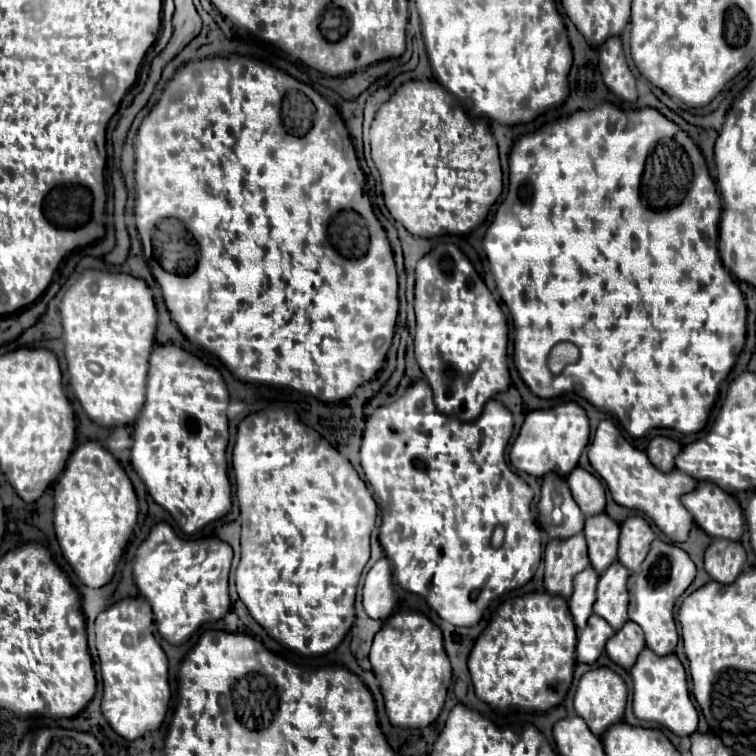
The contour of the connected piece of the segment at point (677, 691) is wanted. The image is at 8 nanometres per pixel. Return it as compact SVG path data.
M649 648L641 650L635 666L631 668L631 678L633 678L633 712L639 720L657 722L677 736L691 736L697 730L699 712L689 698L687 674L681 660L675 654L657 656Z

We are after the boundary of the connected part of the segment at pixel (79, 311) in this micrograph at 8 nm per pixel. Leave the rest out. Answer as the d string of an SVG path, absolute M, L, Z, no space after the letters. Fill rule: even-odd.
M85 270L75 284L65 292L61 306L61 324L63 324L63 340L65 340L65 360L69 370L69 384L73 394L81 402L87 416L99 426L117 426L117 424L133 424L143 402L145 402L145 384L147 384L147 368L149 354L155 342L155 326L157 326L157 310L153 302L153 294L147 288L145 280L129 276L129 274L113 274L105 270ZM95 362L101 366L101 374L93 374L87 364Z

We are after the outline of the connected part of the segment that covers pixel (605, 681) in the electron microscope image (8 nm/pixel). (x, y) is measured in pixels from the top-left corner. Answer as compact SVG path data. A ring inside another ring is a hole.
M595 668L581 676L577 692L575 692L575 712L587 722L589 730L595 736L601 736L611 724L623 720L627 704L627 686L619 674L609 668Z

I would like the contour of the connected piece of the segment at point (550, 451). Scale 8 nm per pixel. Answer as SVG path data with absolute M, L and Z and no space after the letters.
M565 402L547 410L531 410L525 416L517 440L511 446L509 462L513 464L513 468L533 476L543 476L547 472L567 476L577 466L579 456L587 446L587 442L589 442L589 420L585 410L577 402Z

